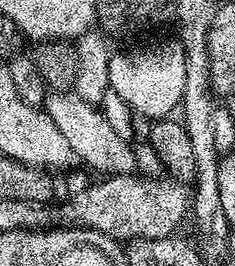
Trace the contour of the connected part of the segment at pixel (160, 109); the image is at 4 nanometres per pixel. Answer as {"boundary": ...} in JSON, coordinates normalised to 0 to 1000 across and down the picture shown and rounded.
{"boundary":[[[762,158],[664,165],[583,195],[498,192],[468,218],[468,346],[528,391],[549,391],[630,459],[728,440],[770,402],[791,338],[791,203]]]}

